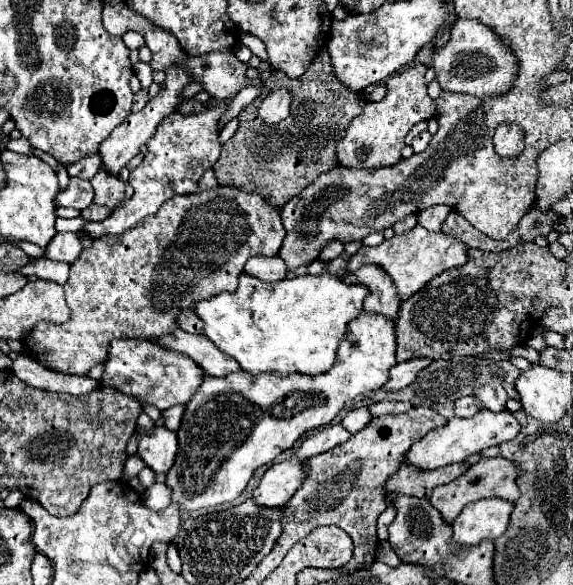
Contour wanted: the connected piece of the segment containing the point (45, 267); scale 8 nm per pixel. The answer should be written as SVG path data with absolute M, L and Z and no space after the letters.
M41 257L35 263L27 263L17 273L21 273L23 277L35 275L35 277L49 279L49 281L57 281L59 285L65 285L65 281L67 281L67 263L51 261L51 259L43 259Z

